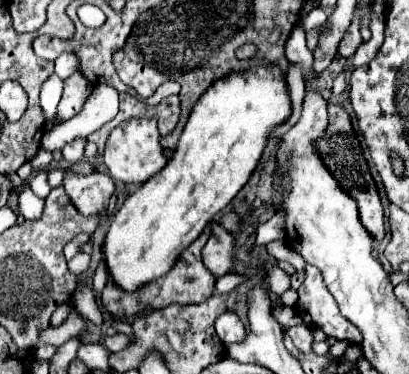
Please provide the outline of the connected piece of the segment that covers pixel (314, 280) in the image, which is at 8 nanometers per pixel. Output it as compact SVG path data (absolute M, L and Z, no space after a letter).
M306 265L304 267L306 279L298 289L296 309L304 317L304 321L312 327L322 329L326 335L347 339L351 344L360 344L362 335L360 331L346 317L340 315L334 297L328 293L320 269Z

